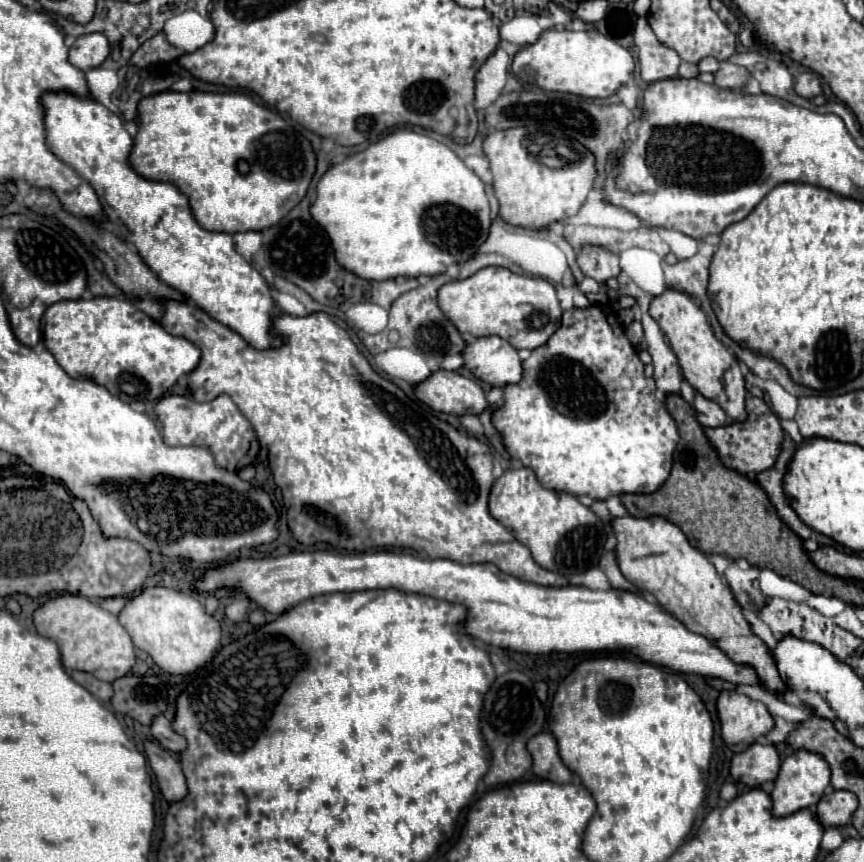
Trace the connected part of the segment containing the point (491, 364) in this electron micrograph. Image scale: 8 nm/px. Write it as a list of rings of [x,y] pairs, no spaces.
[[[480,337],[462,353],[466,367],[492,387],[506,387],[522,379],[522,361],[518,351],[502,337]]]

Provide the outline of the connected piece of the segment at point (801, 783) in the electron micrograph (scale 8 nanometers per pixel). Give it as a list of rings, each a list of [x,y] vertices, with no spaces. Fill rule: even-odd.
[[[796,751],[790,757],[786,757],[782,761],[782,767],[778,771],[778,777],[774,779],[774,789],[770,793],[772,797],[772,815],[776,817],[786,817],[790,813],[796,813],[798,809],[808,809],[812,805],[812,809],[816,807],[818,799],[822,797],[824,789],[830,783],[830,769],[828,763],[814,753],[808,751]]]

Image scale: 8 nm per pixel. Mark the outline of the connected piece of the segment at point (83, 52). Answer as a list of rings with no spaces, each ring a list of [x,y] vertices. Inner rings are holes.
[[[102,33],[80,35],[70,47],[70,63],[82,71],[100,67],[104,59],[110,55],[110,43]]]

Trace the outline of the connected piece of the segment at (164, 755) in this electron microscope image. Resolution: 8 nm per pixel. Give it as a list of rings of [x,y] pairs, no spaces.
[[[144,741],[144,755],[166,801],[180,801],[188,793],[180,763],[154,741]]]

